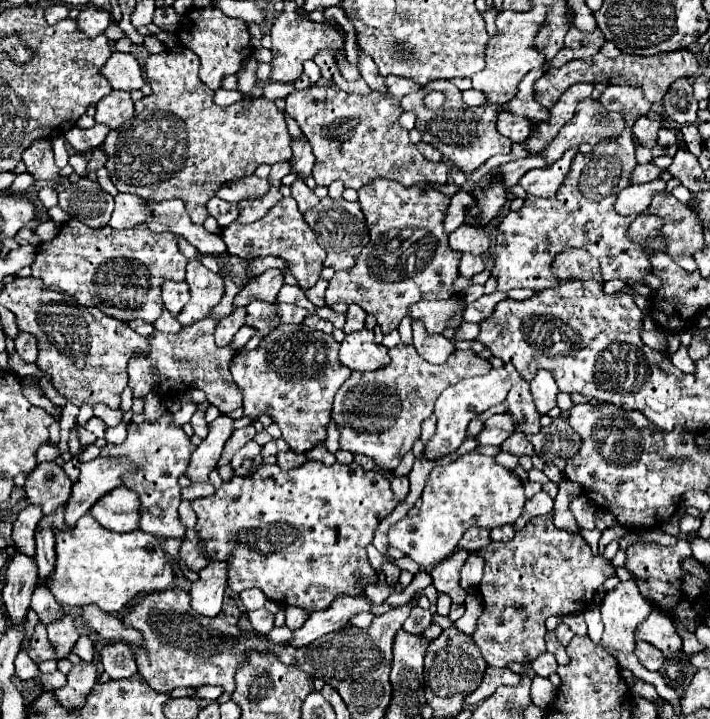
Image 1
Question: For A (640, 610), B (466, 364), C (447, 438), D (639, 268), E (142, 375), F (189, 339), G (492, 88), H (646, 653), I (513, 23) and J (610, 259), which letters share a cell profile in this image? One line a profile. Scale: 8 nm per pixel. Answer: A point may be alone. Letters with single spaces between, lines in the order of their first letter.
A
B
C
D J
E F
G I
H

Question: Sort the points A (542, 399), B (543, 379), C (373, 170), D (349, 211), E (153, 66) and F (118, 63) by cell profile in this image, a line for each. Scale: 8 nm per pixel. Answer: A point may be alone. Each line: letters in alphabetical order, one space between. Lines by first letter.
A B
C
D
E
F

